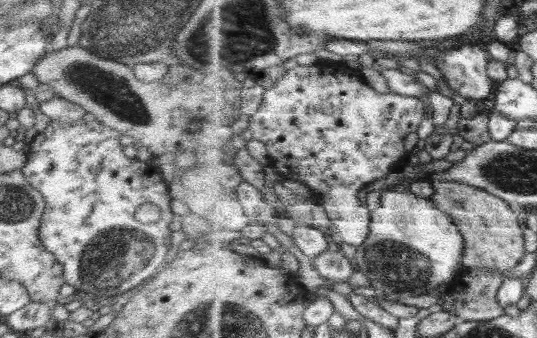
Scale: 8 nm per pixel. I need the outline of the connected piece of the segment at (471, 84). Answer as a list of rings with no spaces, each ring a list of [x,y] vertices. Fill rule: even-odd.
[[[467,42],[459,48],[441,49],[433,58],[449,88],[469,100],[486,99],[498,87],[487,74],[489,51],[476,44]]]

